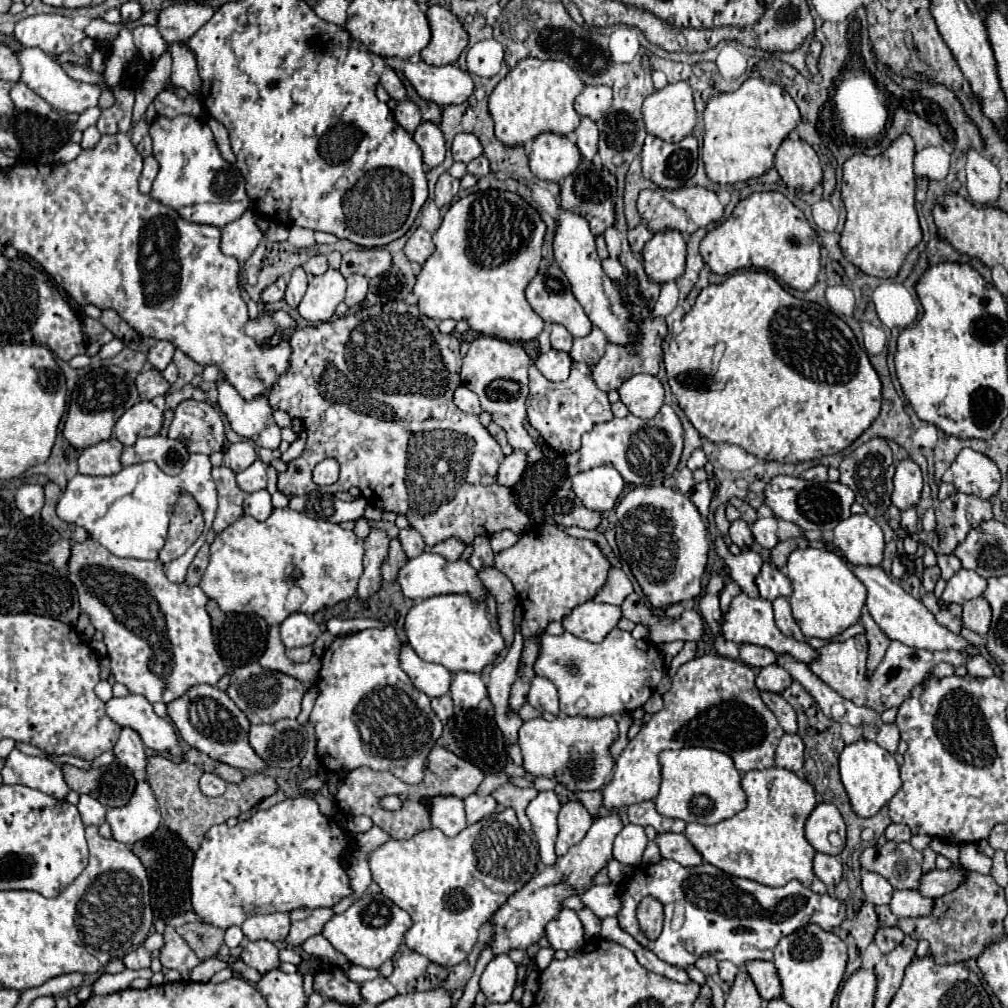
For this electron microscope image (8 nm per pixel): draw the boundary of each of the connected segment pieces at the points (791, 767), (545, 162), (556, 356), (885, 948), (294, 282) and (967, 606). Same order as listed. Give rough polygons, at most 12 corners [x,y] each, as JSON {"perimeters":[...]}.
{"perimeters":[[[784,733],[776,747],[776,767],[800,771],[804,743]],[[540,133],[528,155],[538,179],[576,171],[580,151],[558,133]],[[550,349],[536,363],[548,381],[566,381],[572,359]],[[880,927],[874,941],[882,953],[890,953],[904,933],[896,927]],[[294,269],[284,301],[296,309],[306,293],[306,273]],[[984,597],[964,603],[962,625],[978,635],[990,629],[992,609]]]}

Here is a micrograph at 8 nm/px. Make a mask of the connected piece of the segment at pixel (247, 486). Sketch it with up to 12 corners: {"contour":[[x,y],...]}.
{"contour":[[256,459],[236,475],[246,493],[266,489],[266,465]]}

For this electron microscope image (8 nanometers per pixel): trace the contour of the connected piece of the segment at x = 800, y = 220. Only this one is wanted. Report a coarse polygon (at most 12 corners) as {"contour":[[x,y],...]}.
{"contour":[[778,191],[706,233],[716,275],[764,269],[798,291],[822,267],[816,231]]}

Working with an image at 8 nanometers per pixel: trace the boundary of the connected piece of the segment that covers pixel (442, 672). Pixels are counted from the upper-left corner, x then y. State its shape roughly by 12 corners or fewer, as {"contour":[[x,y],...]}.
{"contour":[[400,643],[400,667],[430,699],[448,693],[452,673]]}

